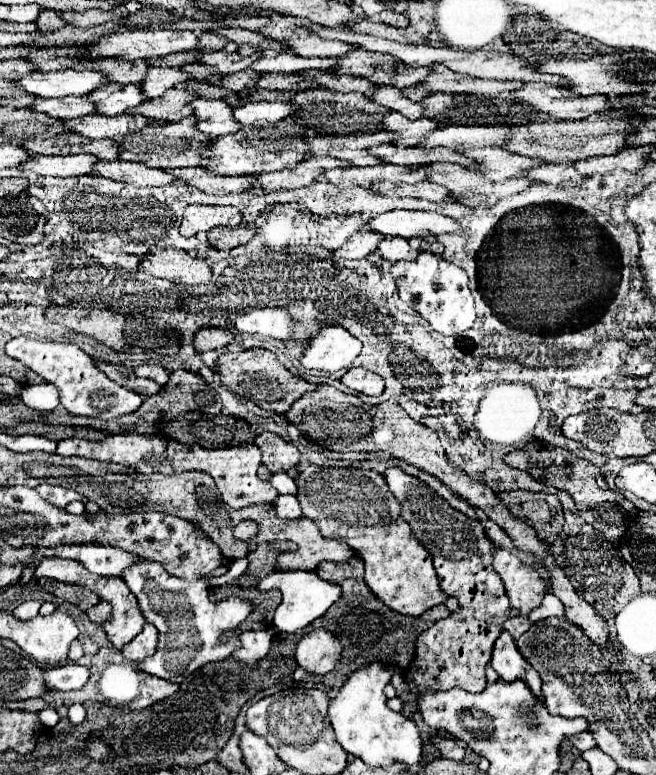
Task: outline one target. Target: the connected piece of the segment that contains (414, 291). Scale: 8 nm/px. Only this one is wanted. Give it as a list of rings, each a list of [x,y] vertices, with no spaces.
[[[421,252],[417,260],[407,262],[399,260],[393,264],[391,274],[397,282],[397,292],[403,302],[407,302],[413,310],[417,310],[435,332],[443,336],[455,336],[465,332],[475,322],[475,306],[469,290],[469,276],[463,268],[431,254]]]

